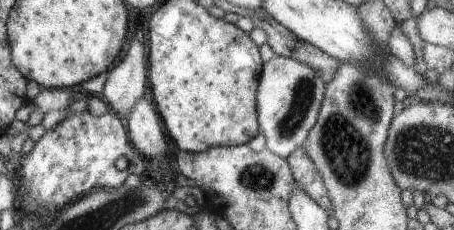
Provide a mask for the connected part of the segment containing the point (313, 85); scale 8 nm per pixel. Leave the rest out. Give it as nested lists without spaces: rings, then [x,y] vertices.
[[[275,55],[263,63],[257,84],[257,120],[259,120],[259,132],[265,136],[269,152],[286,159],[296,148],[303,146],[308,132],[317,122],[321,102],[325,96],[325,84],[326,80],[318,71],[292,58]]]

